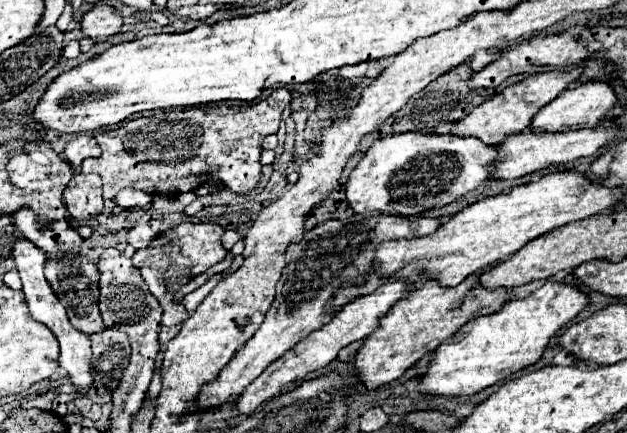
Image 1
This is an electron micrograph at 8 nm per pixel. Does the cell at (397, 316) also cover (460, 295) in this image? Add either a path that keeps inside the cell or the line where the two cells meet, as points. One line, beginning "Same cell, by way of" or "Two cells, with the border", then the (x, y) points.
Same cell, by way of (398, 308)

